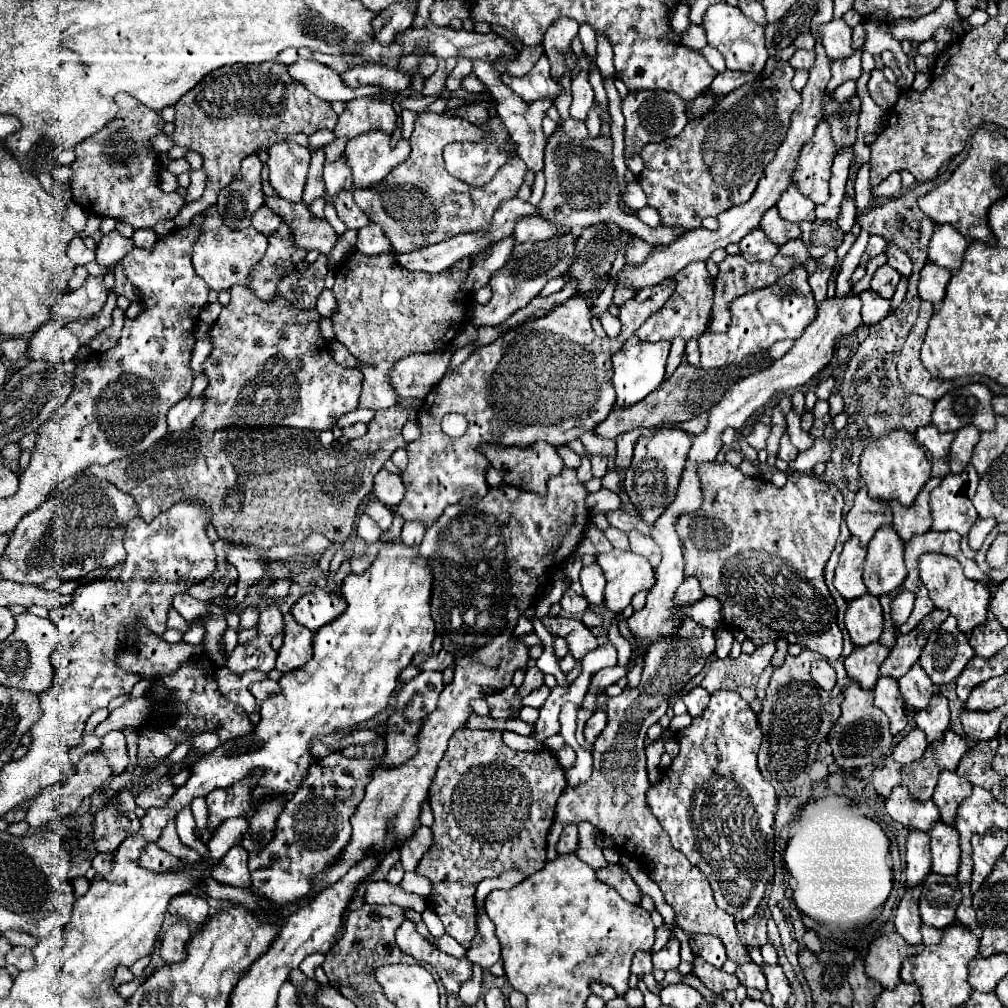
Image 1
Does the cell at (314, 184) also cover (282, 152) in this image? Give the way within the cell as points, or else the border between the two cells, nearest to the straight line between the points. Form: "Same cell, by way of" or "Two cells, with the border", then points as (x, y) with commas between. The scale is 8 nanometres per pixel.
Two cells, with the border (303, 201), (303, 192), (305, 189), (306, 179), (308, 176), (310, 166), (311, 150)

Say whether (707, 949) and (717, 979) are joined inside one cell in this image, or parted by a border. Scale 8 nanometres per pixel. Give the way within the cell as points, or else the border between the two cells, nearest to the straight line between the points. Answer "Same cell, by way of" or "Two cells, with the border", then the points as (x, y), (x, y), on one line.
Two cells, with the border (695, 954), (698, 954), (699, 958), (705, 959), (706, 961), (708, 961), (708, 963), (712, 963), (714, 967), (722, 968)

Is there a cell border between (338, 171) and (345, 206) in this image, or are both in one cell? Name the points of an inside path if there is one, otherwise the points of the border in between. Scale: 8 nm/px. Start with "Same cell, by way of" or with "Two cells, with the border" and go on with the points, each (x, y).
Two cells, with the border (334, 201), (337, 192), (340, 191), (341, 188), (351, 190)

